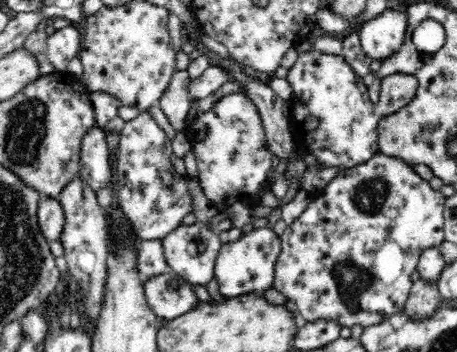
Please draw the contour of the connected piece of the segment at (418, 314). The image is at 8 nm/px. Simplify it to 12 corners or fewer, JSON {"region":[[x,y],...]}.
{"region":[[437,279],[412,283],[403,311],[413,319],[441,308]]}

